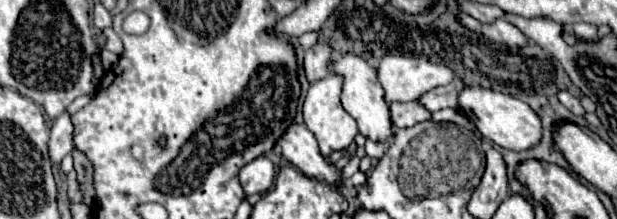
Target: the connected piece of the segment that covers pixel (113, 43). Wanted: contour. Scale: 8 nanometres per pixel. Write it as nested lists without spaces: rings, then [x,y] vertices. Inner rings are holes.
[[[104,28],[102,32],[104,32],[104,34],[106,34],[106,38],[108,38],[106,48],[108,48],[108,50],[112,50],[112,52],[116,52],[116,54],[120,54],[120,52],[122,52],[122,44],[120,44],[120,38],[116,36],[116,32],[114,32],[112,28]]]

